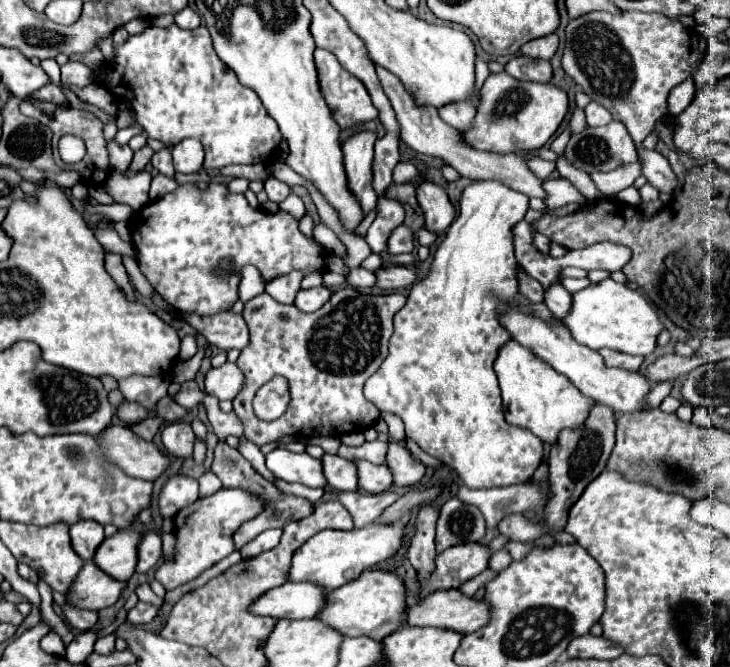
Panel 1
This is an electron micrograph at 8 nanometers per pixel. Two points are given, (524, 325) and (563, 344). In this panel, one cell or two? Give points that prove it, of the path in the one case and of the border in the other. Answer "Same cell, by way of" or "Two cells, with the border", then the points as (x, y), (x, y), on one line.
Same cell, by way of (527, 322), (546, 336)

